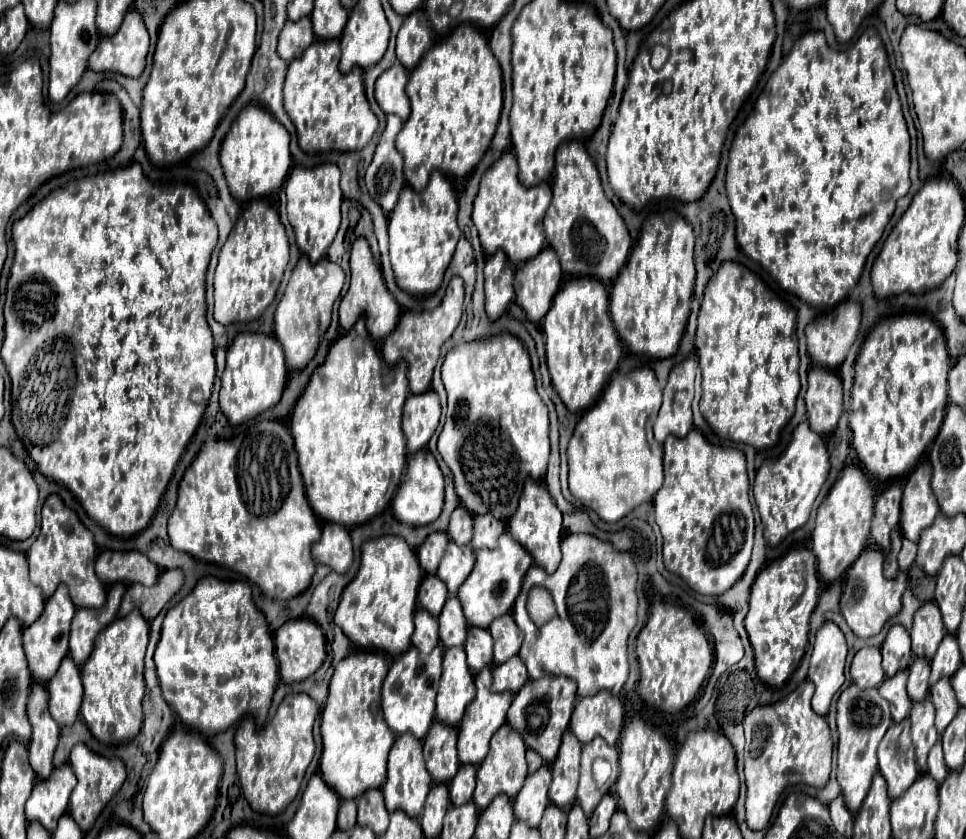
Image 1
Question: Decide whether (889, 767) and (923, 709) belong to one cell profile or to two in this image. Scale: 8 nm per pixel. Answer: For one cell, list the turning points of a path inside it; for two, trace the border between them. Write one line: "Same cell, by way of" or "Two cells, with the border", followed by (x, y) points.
Two cells, with the border (909, 717), (909, 721), (911, 724), (910, 734), (912, 737), (912, 744), (916, 755), (916, 762), (918, 763), (921, 774)

